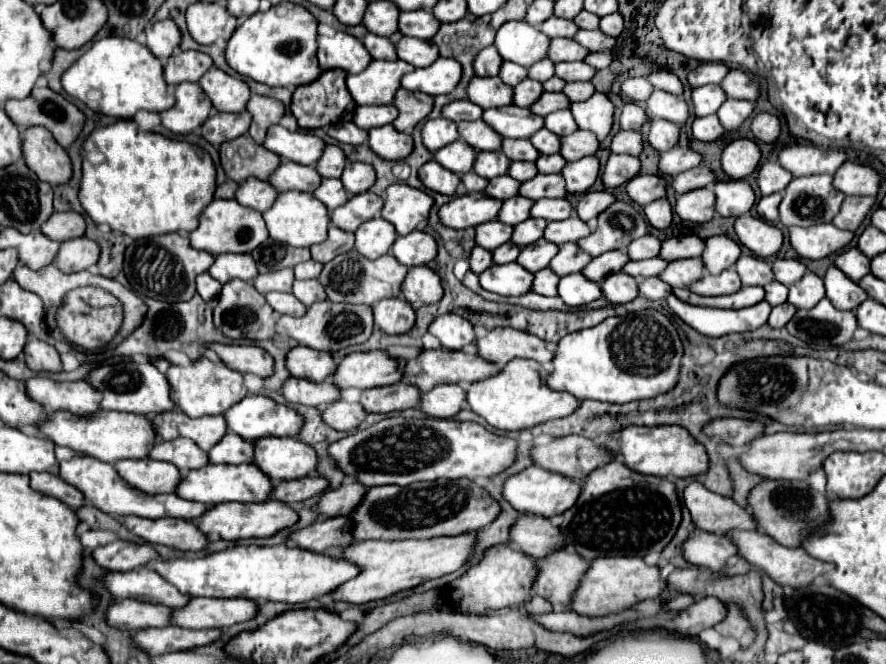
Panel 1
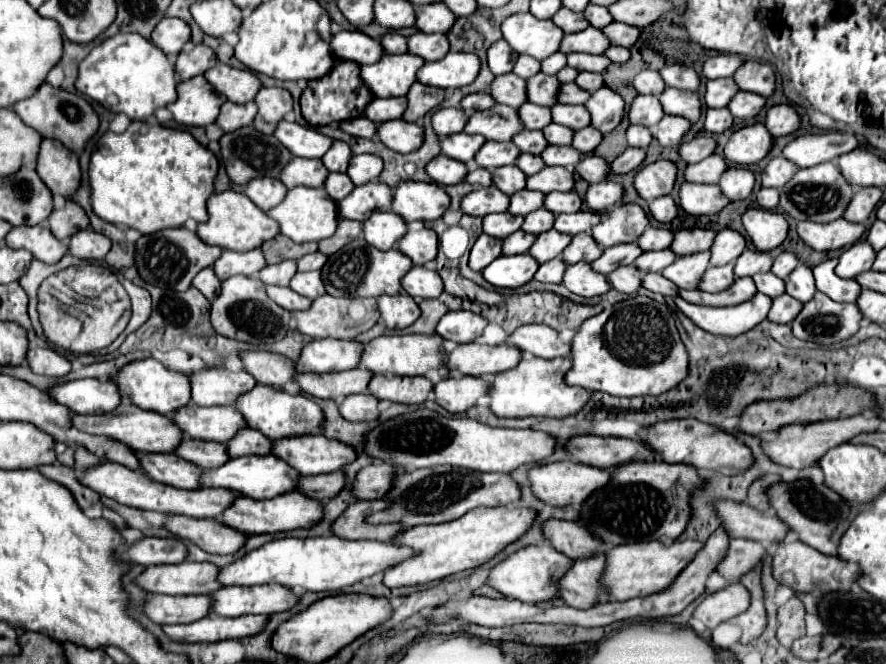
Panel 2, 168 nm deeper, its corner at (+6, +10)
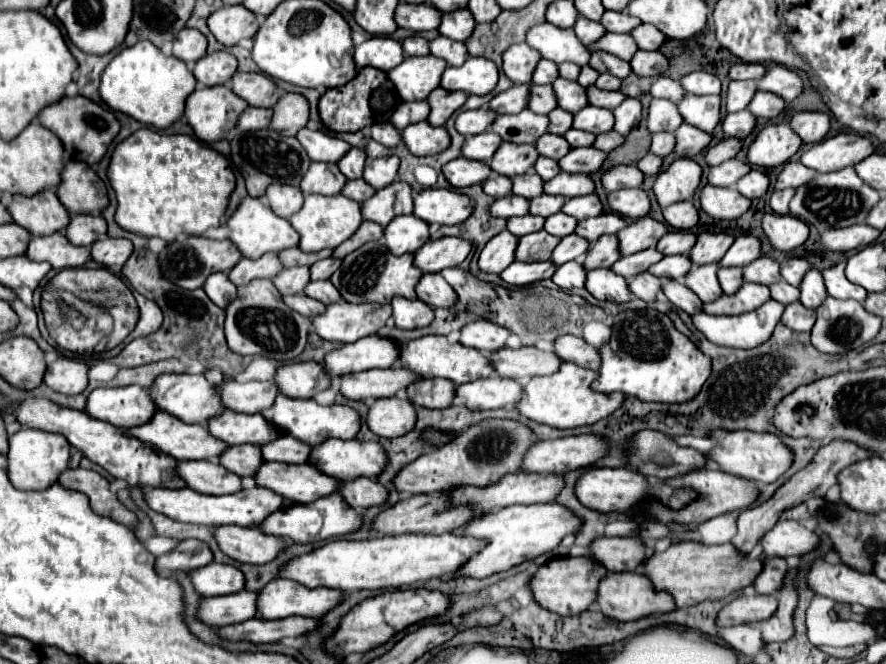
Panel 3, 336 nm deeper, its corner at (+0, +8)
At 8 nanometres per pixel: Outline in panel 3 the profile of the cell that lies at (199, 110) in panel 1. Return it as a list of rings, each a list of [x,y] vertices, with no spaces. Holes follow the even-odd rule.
[[[227,85],[197,87],[187,99],[185,117],[201,141],[215,143],[225,137],[225,131],[237,125],[245,107],[247,103]]]

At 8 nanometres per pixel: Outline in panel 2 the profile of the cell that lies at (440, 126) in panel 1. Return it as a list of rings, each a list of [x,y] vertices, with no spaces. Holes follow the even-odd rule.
[[[439,109],[431,117],[431,125],[439,137],[463,131],[465,121],[467,115],[463,113],[463,109]]]

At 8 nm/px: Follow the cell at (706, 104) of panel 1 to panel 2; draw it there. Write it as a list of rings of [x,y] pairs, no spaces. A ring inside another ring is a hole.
[[[711,79],[705,85],[703,99],[707,107],[727,107],[727,103],[737,91],[739,89],[733,79]]]

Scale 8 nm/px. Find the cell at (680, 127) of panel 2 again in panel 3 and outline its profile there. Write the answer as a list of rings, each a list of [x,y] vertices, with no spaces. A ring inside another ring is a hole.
[[[683,123],[683,125],[675,131],[675,137],[677,137],[675,153],[677,153],[679,157],[687,157],[687,159],[691,159],[691,157],[703,153],[703,151],[709,147],[711,139],[713,139],[709,133],[701,131],[701,129],[693,127],[693,125],[687,125],[687,123]]]

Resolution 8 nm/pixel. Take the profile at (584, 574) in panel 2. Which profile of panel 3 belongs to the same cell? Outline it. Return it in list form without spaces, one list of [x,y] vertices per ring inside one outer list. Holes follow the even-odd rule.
[[[609,571],[603,577],[603,581],[599,583],[597,607],[607,617],[613,617],[617,621],[637,621],[637,619],[643,619],[649,615],[669,613],[675,609],[675,603],[673,603],[673,595],[669,595],[665,591],[653,591],[653,587],[649,587],[649,579],[645,579],[645,575],[641,575],[637,571],[623,571],[623,573]]]

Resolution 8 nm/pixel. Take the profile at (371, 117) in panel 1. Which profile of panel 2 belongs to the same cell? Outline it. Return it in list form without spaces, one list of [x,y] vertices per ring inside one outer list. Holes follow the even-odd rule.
[[[391,97],[391,99],[373,99],[367,103],[363,115],[373,123],[383,123],[391,119],[399,119],[407,107],[405,97]]]

